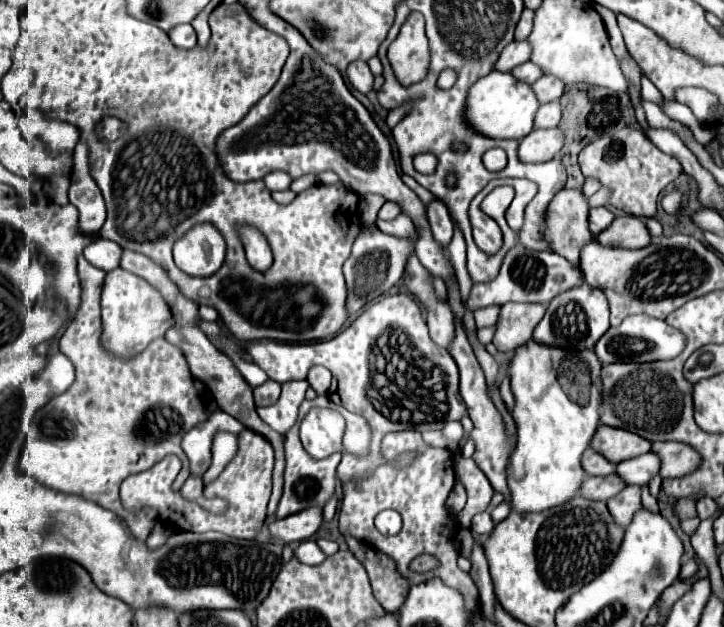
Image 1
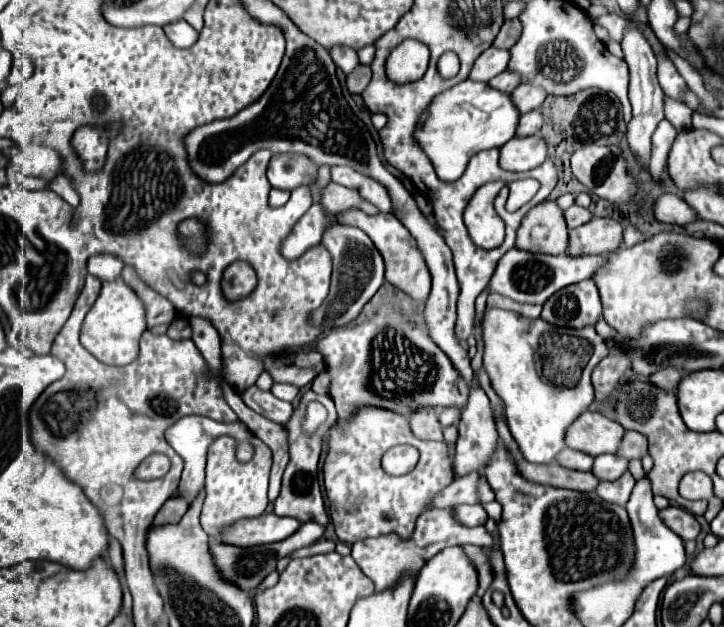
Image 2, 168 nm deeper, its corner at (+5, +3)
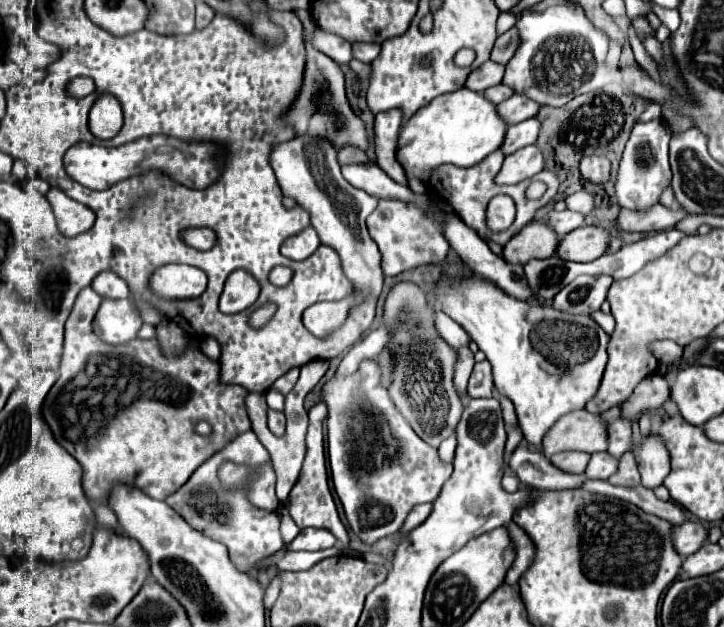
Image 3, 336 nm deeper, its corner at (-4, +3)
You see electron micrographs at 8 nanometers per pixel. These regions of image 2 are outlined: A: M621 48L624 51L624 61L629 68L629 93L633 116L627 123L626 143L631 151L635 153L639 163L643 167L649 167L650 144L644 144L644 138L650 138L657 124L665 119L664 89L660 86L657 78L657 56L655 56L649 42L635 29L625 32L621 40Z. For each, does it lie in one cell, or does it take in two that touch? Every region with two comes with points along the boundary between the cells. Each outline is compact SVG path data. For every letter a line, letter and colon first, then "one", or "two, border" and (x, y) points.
A: one

